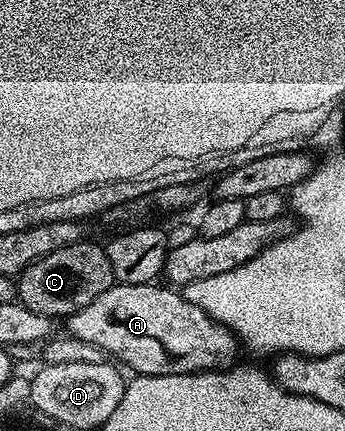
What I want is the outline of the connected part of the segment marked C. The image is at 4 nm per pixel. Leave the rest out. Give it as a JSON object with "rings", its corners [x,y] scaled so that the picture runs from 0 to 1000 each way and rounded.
{"rings":[[[264,559],[200,566],[200,575],[142,585],[142,594],[119,594],[119,603],[84,613],[49,645],[52,698],[151,742],[191,740],[194,731],[246,715],[246,705],[270,705],[293,677],[336,661],[336,650],[307,578]]]}

